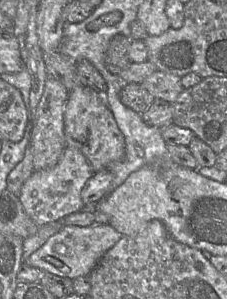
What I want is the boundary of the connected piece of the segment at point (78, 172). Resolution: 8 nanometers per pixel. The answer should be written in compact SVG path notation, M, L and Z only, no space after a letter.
M66 145L59 162L52 168L34 171L23 183L19 199L26 214L38 225L62 221L66 216L81 211L85 204L81 192L94 171L80 150Z

